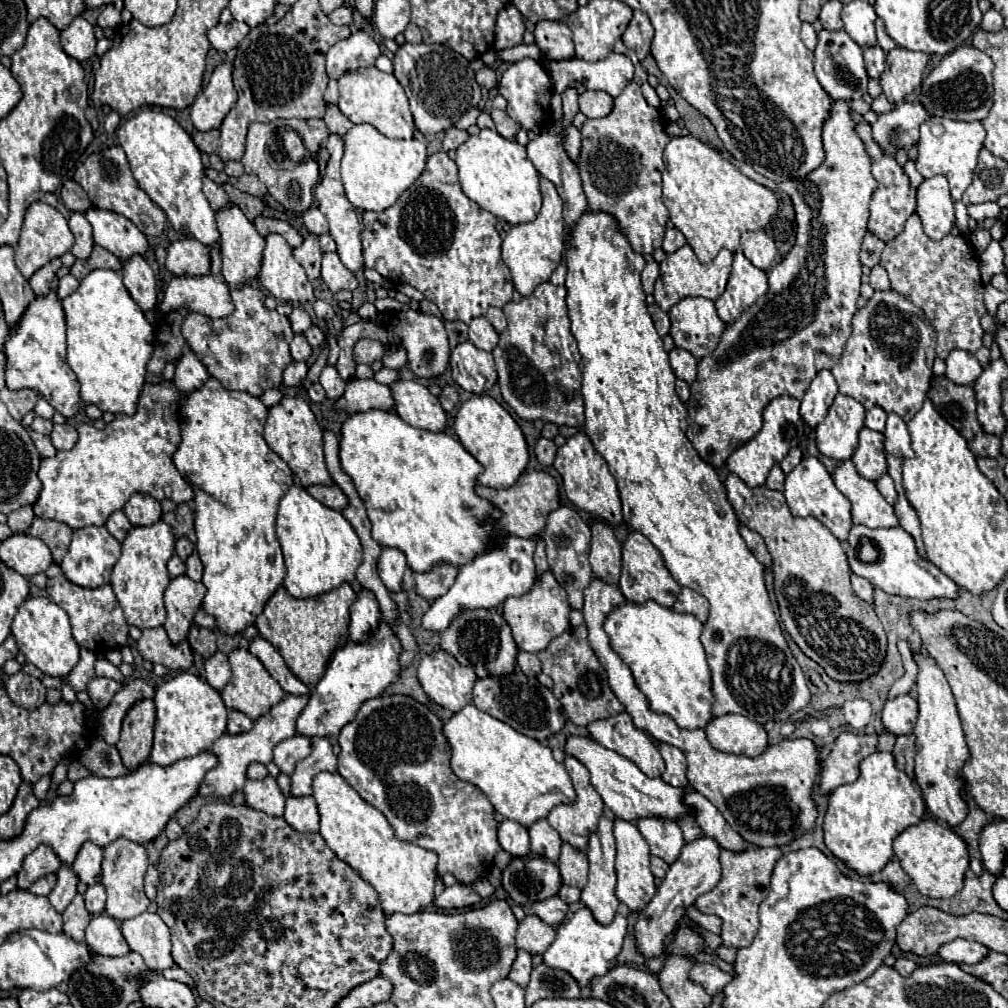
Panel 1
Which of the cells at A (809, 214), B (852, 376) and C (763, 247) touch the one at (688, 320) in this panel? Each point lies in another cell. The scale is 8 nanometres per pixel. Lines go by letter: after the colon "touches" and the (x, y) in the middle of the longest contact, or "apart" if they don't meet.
A: touches (716, 345)
B: apart
C: apart

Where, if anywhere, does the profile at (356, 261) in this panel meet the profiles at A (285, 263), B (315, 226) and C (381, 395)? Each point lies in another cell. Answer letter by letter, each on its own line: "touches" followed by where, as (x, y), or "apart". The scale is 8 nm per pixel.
A: apart
B: touches (324, 216)
C: apart

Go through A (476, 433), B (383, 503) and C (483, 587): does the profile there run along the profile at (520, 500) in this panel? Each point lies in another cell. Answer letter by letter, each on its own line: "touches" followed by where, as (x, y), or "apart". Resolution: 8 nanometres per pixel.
A: touches (501, 488)
B: touches (489, 503)
C: touches (519, 536)

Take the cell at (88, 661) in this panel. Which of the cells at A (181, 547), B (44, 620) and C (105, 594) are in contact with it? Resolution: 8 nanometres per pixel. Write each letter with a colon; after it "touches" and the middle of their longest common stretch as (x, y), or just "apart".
A: apart
B: touches (75, 664)
C: touches (88, 649)

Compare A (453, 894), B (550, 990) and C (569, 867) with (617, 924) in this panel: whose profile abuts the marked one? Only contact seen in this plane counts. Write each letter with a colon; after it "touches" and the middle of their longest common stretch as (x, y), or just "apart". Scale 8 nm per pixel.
A: apart
B: touches (566, 972)
C: apart

